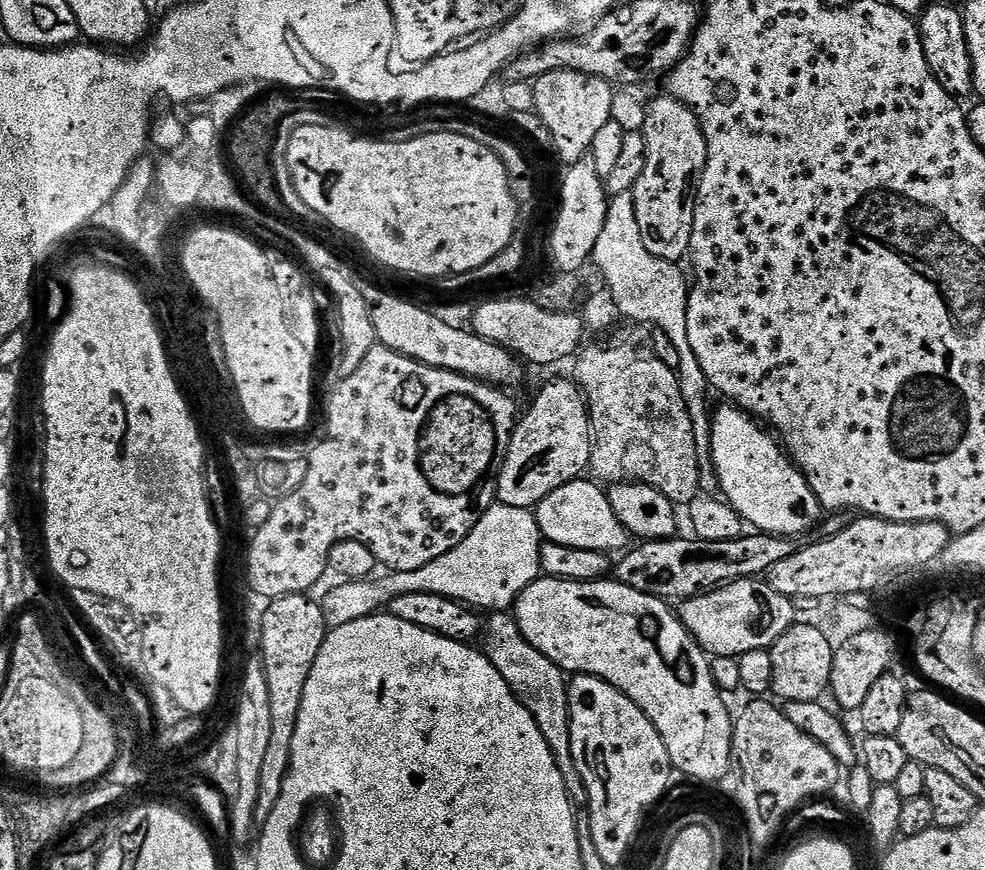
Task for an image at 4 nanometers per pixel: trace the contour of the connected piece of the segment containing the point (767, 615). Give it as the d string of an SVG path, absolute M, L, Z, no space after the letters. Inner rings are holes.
M745 578L721 584L719 588L683 601L679 605L680 612L678 608L678 620L709 657L738 658L750 650L771 649L777 638L797 619L792 604L789 597L777 596L763 579Z

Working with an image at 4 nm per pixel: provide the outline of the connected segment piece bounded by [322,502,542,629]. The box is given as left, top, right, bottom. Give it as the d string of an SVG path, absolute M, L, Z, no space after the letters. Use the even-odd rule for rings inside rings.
M499 502L485 508L488 509L479 513L470 534L462 538L454 550L442 554L442 558L434 558L434 562L426 562L426 566L418 570L389 571L388 580L349 580L330 589L322 599L324 621L329 629L377 615L387 609L394 598L419 592L445 596L447 600L457 601L473 610L488 608L489 613L511 609L522 590L541 579L540 528L535 515L527 508L511 508Z

